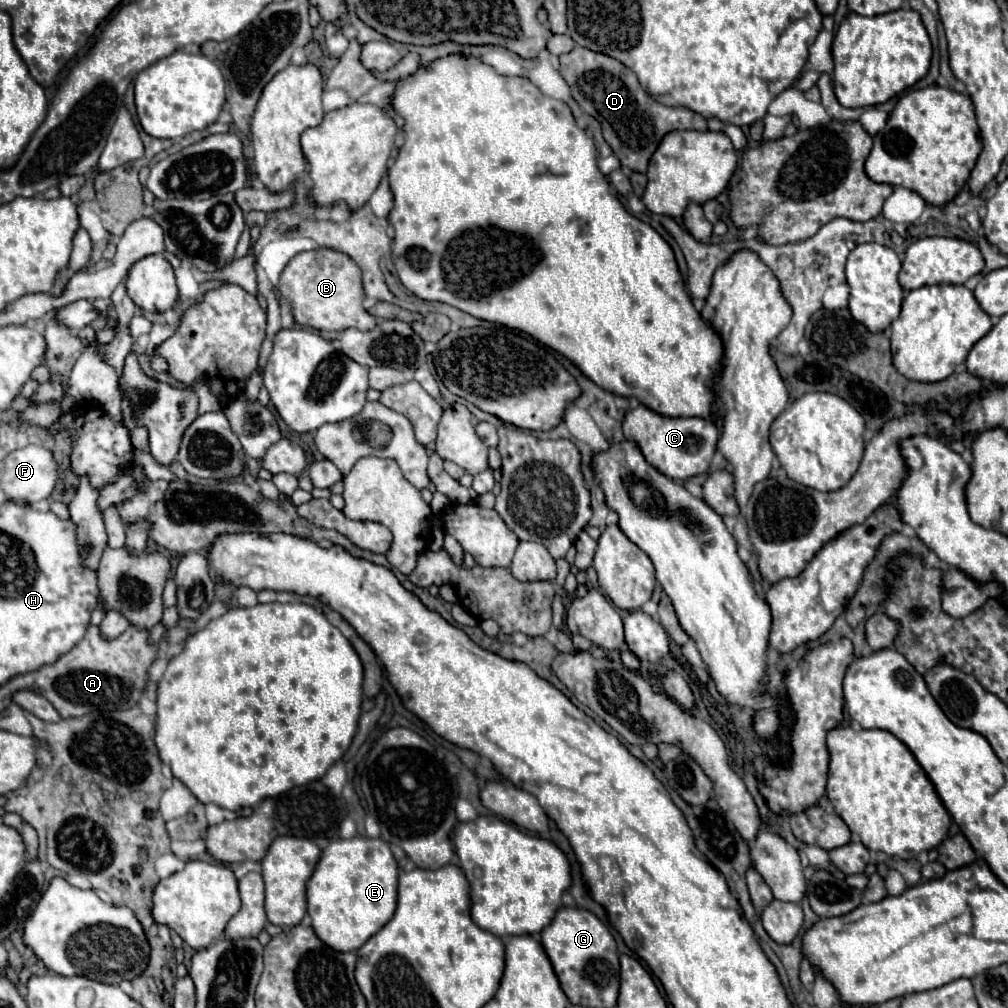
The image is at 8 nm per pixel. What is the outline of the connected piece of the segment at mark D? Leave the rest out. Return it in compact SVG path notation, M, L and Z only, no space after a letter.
M574 47L570 53L560 55L558 73L568 83L574 101L580 109L600 121L602 135L612 147L620 163L636 173L646 173L648 159L656 151L660 139L674 129L706 131L706 119L686 107L668 107L650 97L638 83L636 75L628 71L620 61L594 53L584 47Z

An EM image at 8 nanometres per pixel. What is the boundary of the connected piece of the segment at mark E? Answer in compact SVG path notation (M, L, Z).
M360 835L330 841L306 885L306 905L314 933L334 951L356 951L394 915L396 885L398 865L386 841Z

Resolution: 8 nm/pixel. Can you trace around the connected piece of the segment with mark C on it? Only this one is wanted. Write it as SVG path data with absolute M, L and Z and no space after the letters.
M644 405L626 411L622 421L624 437L634 441L646 461L660 473L672 479L688 479L692 475L706 473L710 459L716 451L716 441L720 437L718 427L706 417L664 417Z

